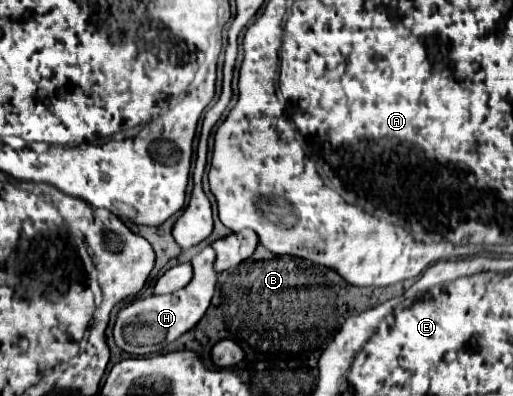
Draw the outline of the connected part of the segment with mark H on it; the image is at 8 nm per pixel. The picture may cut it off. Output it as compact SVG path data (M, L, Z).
M207 246L191 260L193 280L185 288L169 296L149 296L143 300L135 300L129 308L123 308L113 328L117 346L133 356L145 356L145 354L161 352L165 346L169 346L173 340L177 340L181 334L193 328L203 318L205 310L209 308L211 296L215 292L217 272L213 264L215 264L215 252L211 246Z

